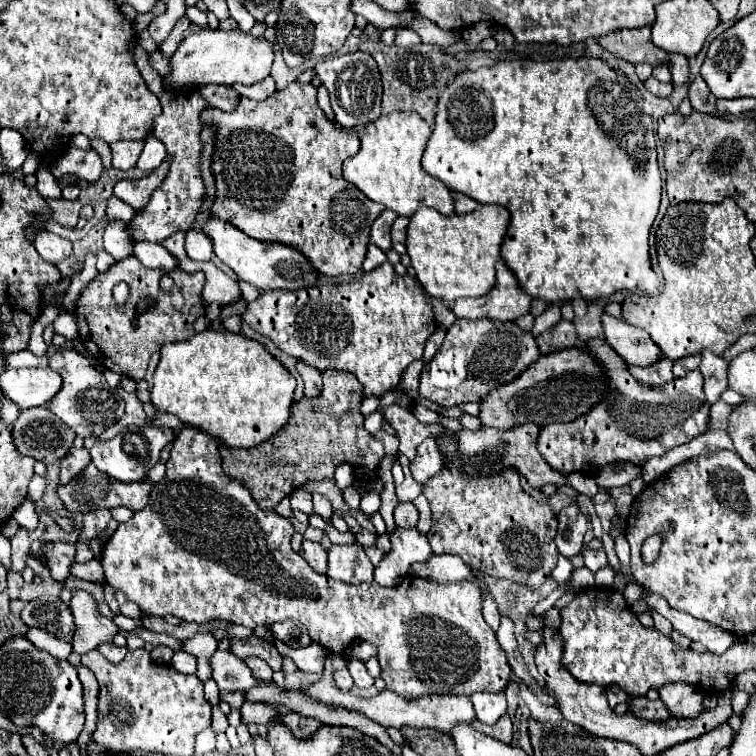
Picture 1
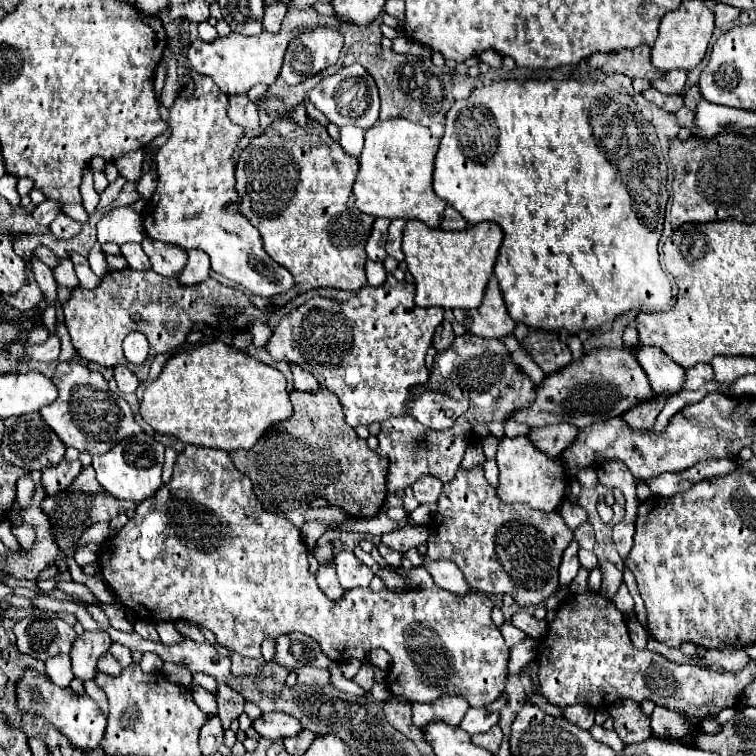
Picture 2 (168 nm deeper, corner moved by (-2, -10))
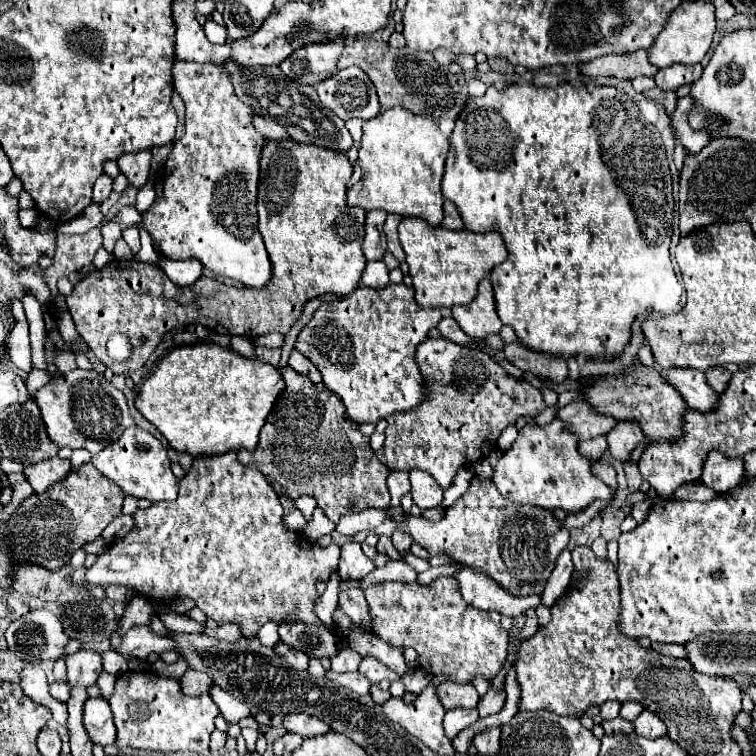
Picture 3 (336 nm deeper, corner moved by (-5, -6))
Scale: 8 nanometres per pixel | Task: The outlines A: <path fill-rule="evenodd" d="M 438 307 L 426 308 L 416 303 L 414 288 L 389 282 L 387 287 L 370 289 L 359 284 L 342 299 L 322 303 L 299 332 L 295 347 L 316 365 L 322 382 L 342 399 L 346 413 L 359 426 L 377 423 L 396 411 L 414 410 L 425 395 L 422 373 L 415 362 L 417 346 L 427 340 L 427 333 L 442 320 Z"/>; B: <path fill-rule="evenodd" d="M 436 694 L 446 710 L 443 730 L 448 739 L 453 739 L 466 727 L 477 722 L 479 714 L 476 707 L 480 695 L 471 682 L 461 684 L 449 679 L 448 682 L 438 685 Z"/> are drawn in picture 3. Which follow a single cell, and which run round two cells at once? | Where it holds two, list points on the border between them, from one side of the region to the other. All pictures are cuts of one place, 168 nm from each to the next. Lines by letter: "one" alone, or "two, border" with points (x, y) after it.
A: one
B: two, border (475, 708), (457, 706), (446, 710)

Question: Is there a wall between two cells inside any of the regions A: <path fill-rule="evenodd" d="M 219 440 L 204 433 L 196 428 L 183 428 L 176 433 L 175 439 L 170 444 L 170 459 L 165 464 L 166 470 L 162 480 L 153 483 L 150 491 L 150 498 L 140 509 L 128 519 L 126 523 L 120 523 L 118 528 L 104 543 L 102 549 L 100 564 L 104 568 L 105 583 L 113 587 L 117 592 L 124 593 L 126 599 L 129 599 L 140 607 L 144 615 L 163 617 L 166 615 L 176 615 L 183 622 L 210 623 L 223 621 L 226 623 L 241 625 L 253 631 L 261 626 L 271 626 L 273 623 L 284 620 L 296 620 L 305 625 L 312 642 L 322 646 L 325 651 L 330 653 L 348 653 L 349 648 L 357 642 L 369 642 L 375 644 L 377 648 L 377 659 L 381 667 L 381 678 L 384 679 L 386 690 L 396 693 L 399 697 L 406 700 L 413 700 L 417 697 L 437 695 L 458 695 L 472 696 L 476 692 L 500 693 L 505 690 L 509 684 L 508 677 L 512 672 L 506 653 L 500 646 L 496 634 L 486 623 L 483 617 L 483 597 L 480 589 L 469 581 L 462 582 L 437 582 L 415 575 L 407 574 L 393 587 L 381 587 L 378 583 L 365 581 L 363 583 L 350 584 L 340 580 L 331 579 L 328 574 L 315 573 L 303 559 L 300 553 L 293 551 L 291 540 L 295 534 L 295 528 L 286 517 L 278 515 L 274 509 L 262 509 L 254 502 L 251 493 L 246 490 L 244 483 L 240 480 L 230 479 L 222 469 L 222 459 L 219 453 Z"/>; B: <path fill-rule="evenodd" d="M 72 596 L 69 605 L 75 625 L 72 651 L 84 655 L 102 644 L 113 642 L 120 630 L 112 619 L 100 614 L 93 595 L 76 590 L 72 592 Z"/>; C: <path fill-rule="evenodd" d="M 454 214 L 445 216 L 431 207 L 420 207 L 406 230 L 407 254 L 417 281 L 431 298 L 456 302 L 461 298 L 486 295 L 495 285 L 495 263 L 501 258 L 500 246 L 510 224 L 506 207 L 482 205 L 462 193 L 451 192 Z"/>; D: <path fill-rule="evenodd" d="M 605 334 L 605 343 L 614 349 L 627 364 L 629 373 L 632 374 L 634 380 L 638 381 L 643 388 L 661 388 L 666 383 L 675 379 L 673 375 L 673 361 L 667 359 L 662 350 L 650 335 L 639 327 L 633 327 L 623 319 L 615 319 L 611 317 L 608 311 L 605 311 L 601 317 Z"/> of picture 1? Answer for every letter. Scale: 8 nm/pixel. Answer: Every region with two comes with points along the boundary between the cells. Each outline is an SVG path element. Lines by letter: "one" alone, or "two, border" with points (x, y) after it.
A: one
B: one
C: two, border (479, 206), (470, 212), (454, 214)
D: two, border (664, 357), (645, 367), (633, 364), (627, 365)

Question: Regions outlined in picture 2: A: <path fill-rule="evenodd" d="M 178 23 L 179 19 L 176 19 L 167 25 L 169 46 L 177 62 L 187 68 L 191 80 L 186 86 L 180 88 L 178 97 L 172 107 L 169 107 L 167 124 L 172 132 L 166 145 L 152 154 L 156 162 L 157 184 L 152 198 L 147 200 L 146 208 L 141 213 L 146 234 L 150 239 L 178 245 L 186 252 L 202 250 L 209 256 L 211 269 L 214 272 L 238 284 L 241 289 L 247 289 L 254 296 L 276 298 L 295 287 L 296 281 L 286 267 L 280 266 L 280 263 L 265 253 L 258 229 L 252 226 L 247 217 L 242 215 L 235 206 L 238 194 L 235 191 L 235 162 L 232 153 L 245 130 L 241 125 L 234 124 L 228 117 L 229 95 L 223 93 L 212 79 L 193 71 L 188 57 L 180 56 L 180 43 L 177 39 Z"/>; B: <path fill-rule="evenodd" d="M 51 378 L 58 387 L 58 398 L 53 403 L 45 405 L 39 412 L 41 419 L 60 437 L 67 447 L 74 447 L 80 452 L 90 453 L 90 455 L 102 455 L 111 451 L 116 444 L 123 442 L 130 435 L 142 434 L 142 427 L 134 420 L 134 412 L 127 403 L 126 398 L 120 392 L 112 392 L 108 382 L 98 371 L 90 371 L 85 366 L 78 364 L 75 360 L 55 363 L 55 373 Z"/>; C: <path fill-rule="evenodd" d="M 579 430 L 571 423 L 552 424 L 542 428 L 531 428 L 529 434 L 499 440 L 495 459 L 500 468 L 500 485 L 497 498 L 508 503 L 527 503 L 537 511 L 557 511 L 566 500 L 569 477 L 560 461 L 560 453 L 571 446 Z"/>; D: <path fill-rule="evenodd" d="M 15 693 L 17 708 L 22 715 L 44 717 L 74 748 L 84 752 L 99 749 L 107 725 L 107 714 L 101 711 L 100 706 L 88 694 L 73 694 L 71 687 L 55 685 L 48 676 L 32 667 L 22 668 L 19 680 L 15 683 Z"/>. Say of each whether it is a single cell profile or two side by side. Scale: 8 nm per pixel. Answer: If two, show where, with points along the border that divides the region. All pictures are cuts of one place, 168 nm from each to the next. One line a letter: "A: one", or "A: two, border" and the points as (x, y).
A: one
B: one
C: two, border (529, 434), (530, 441), (540, 451), (543, 451), (551, 458), (558, 458)
D: one

